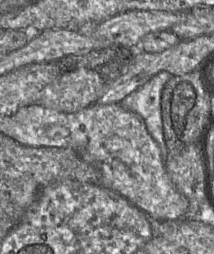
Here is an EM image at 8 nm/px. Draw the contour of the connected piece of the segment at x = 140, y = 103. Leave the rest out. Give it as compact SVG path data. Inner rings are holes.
M161 71L119 103L123 108L143 119L149 134L160 148L164 162L167 160L167 147L163 134L161 95L171 78L172 75L169 72Z

